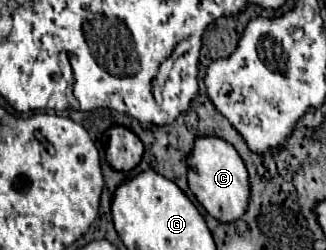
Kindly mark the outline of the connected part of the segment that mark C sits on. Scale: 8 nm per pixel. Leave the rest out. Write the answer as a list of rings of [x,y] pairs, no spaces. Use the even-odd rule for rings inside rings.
[[[197,136],[187,156],[187,182],[197,202],[219,222],[237,220],[249,202],[249,180],[245,164],[233,144],[219,136]]]

